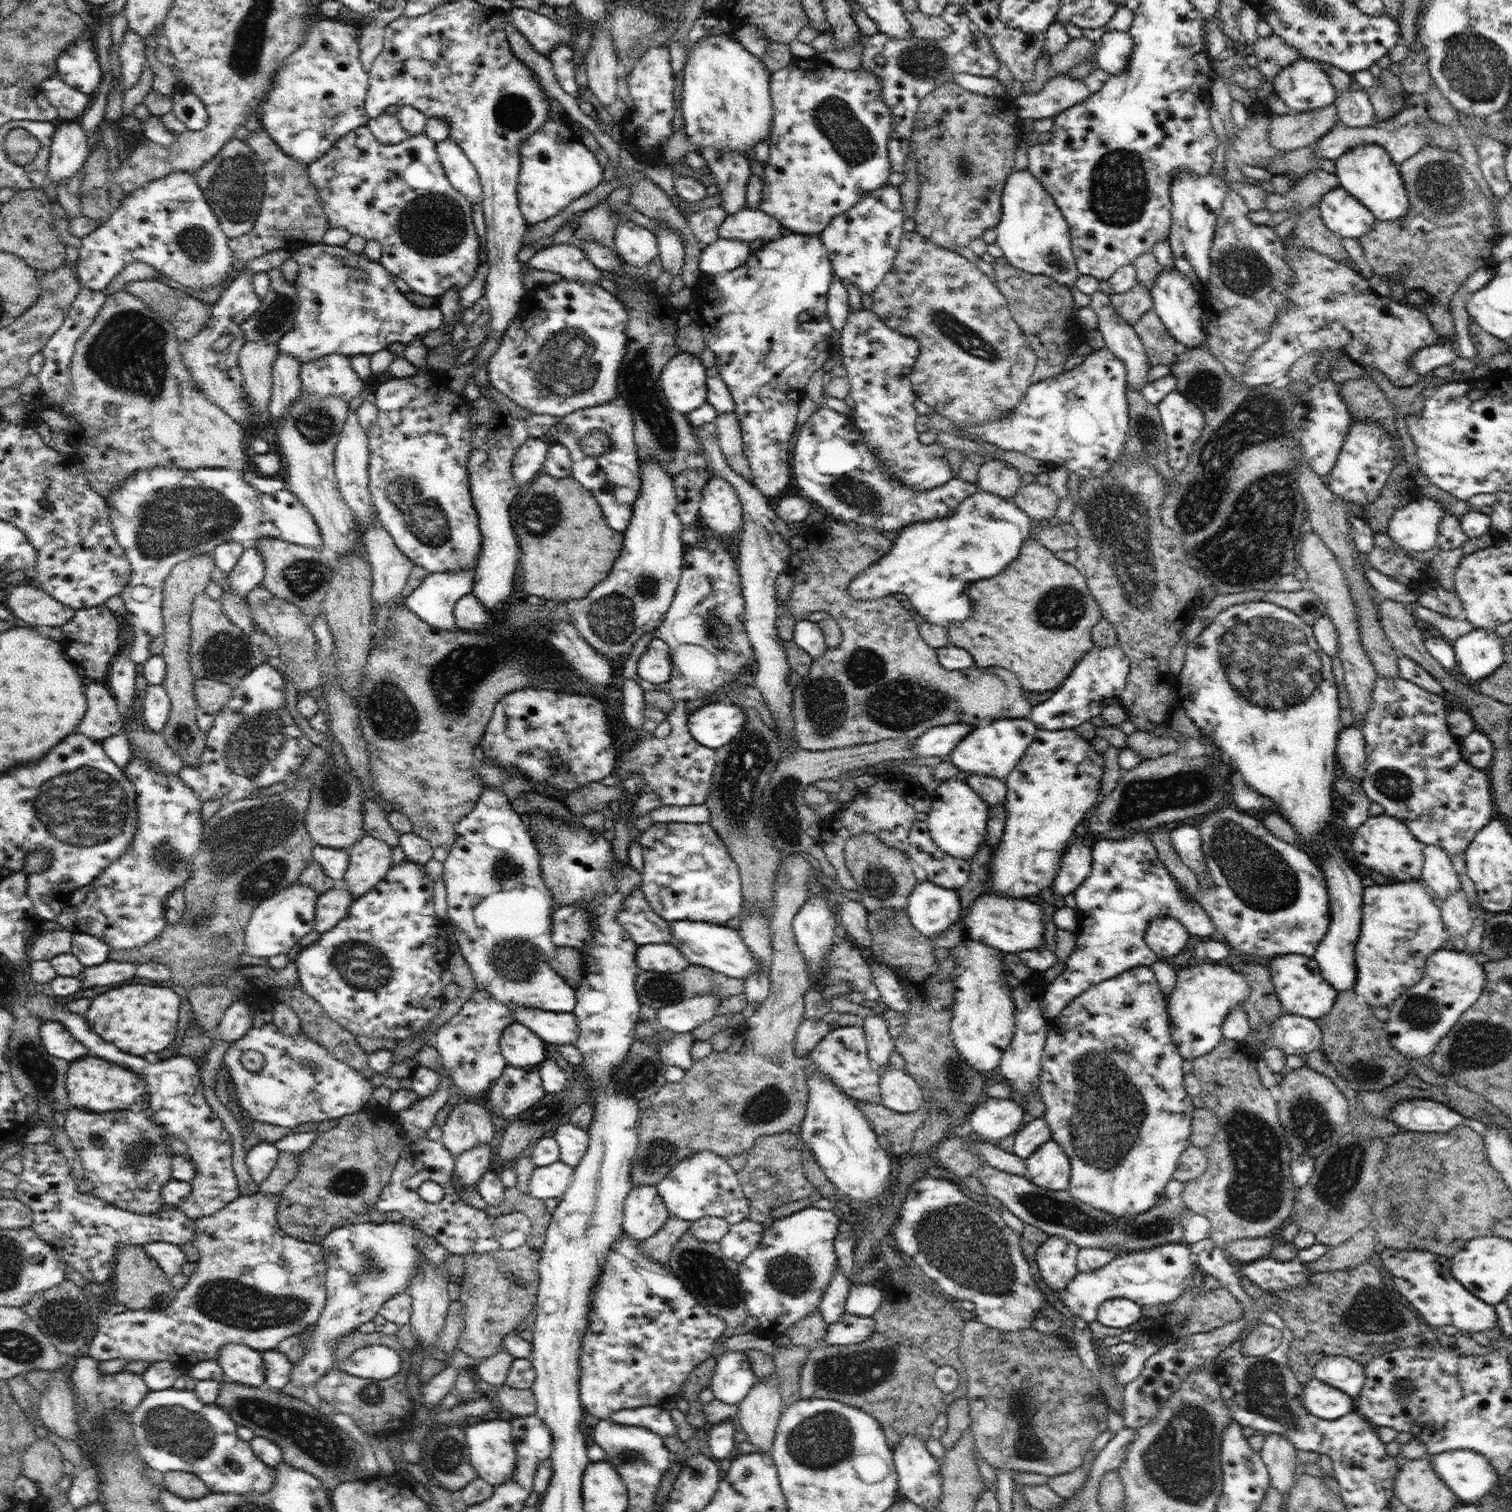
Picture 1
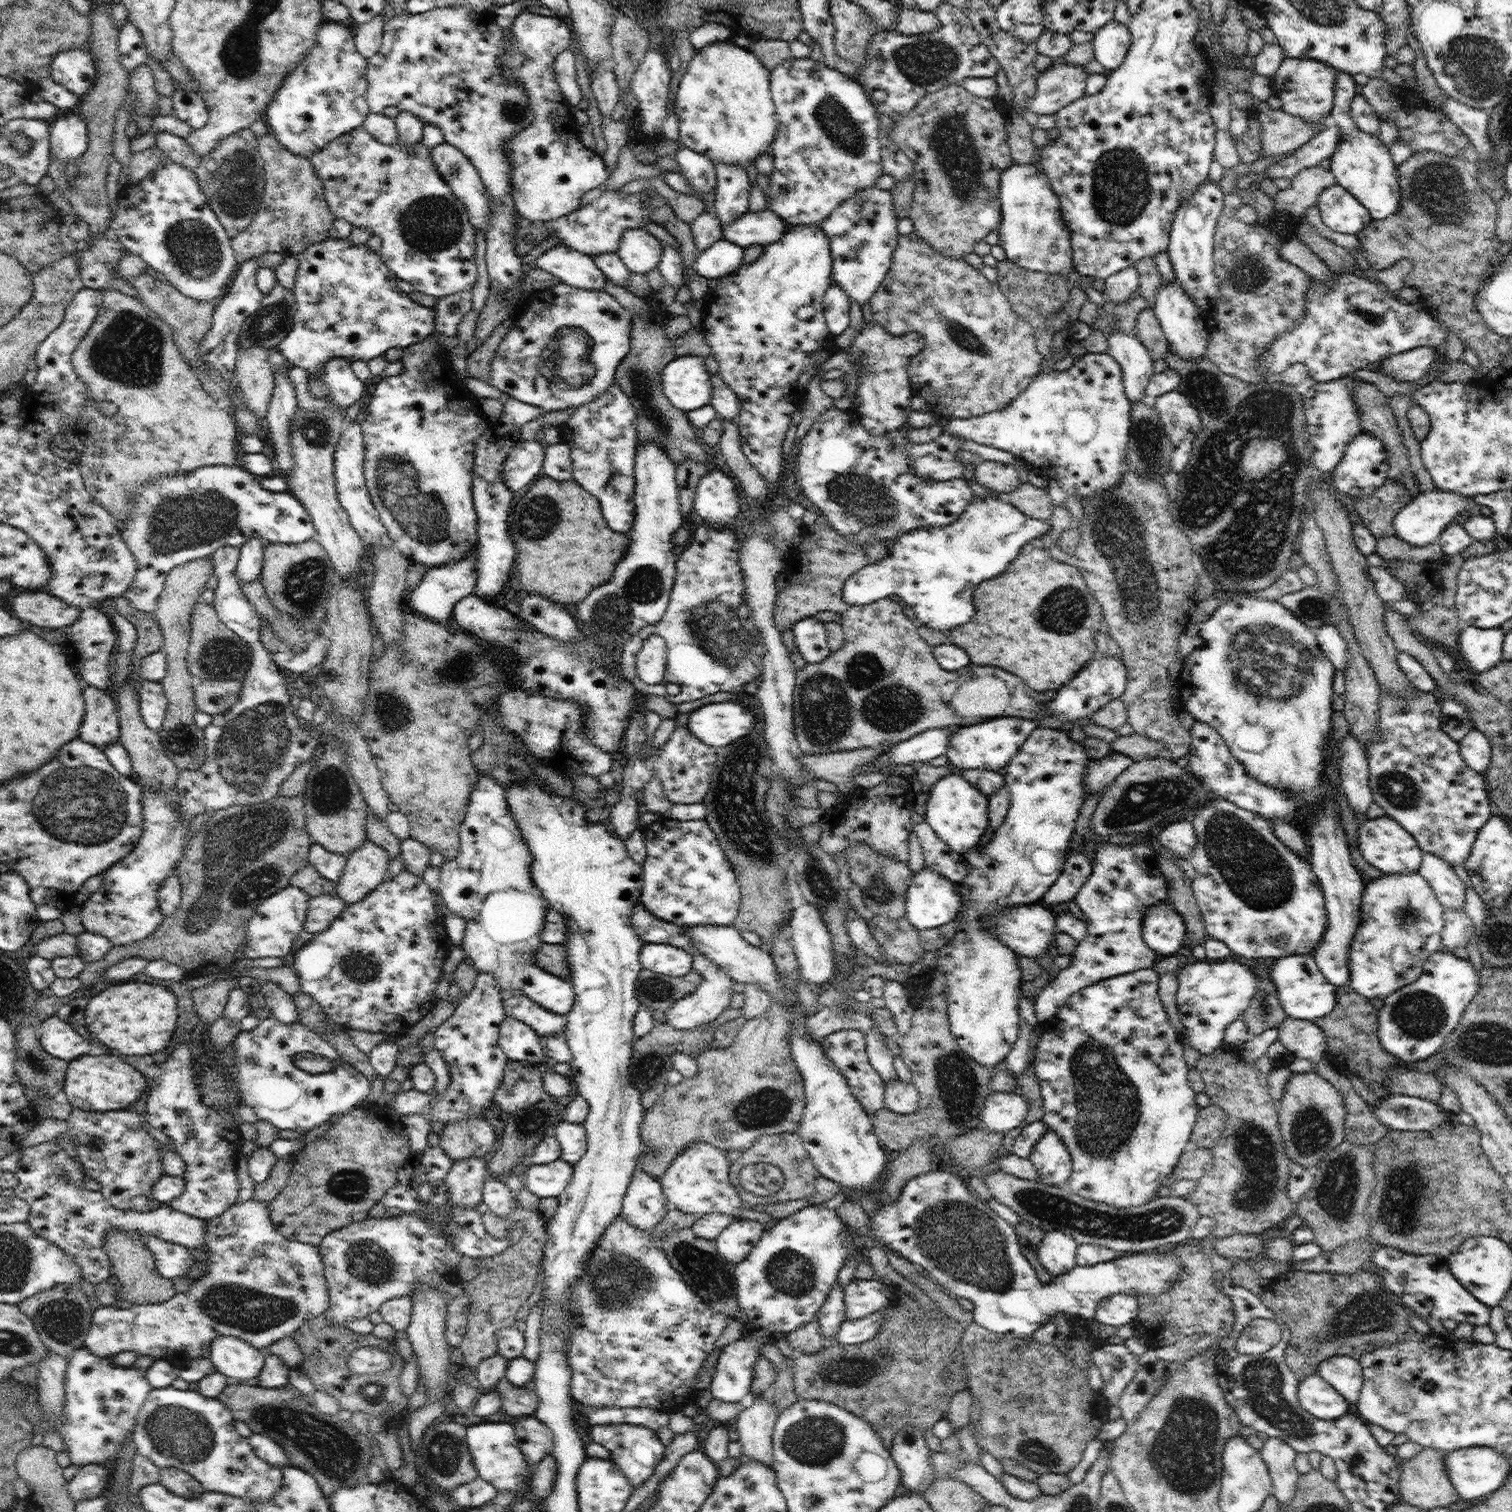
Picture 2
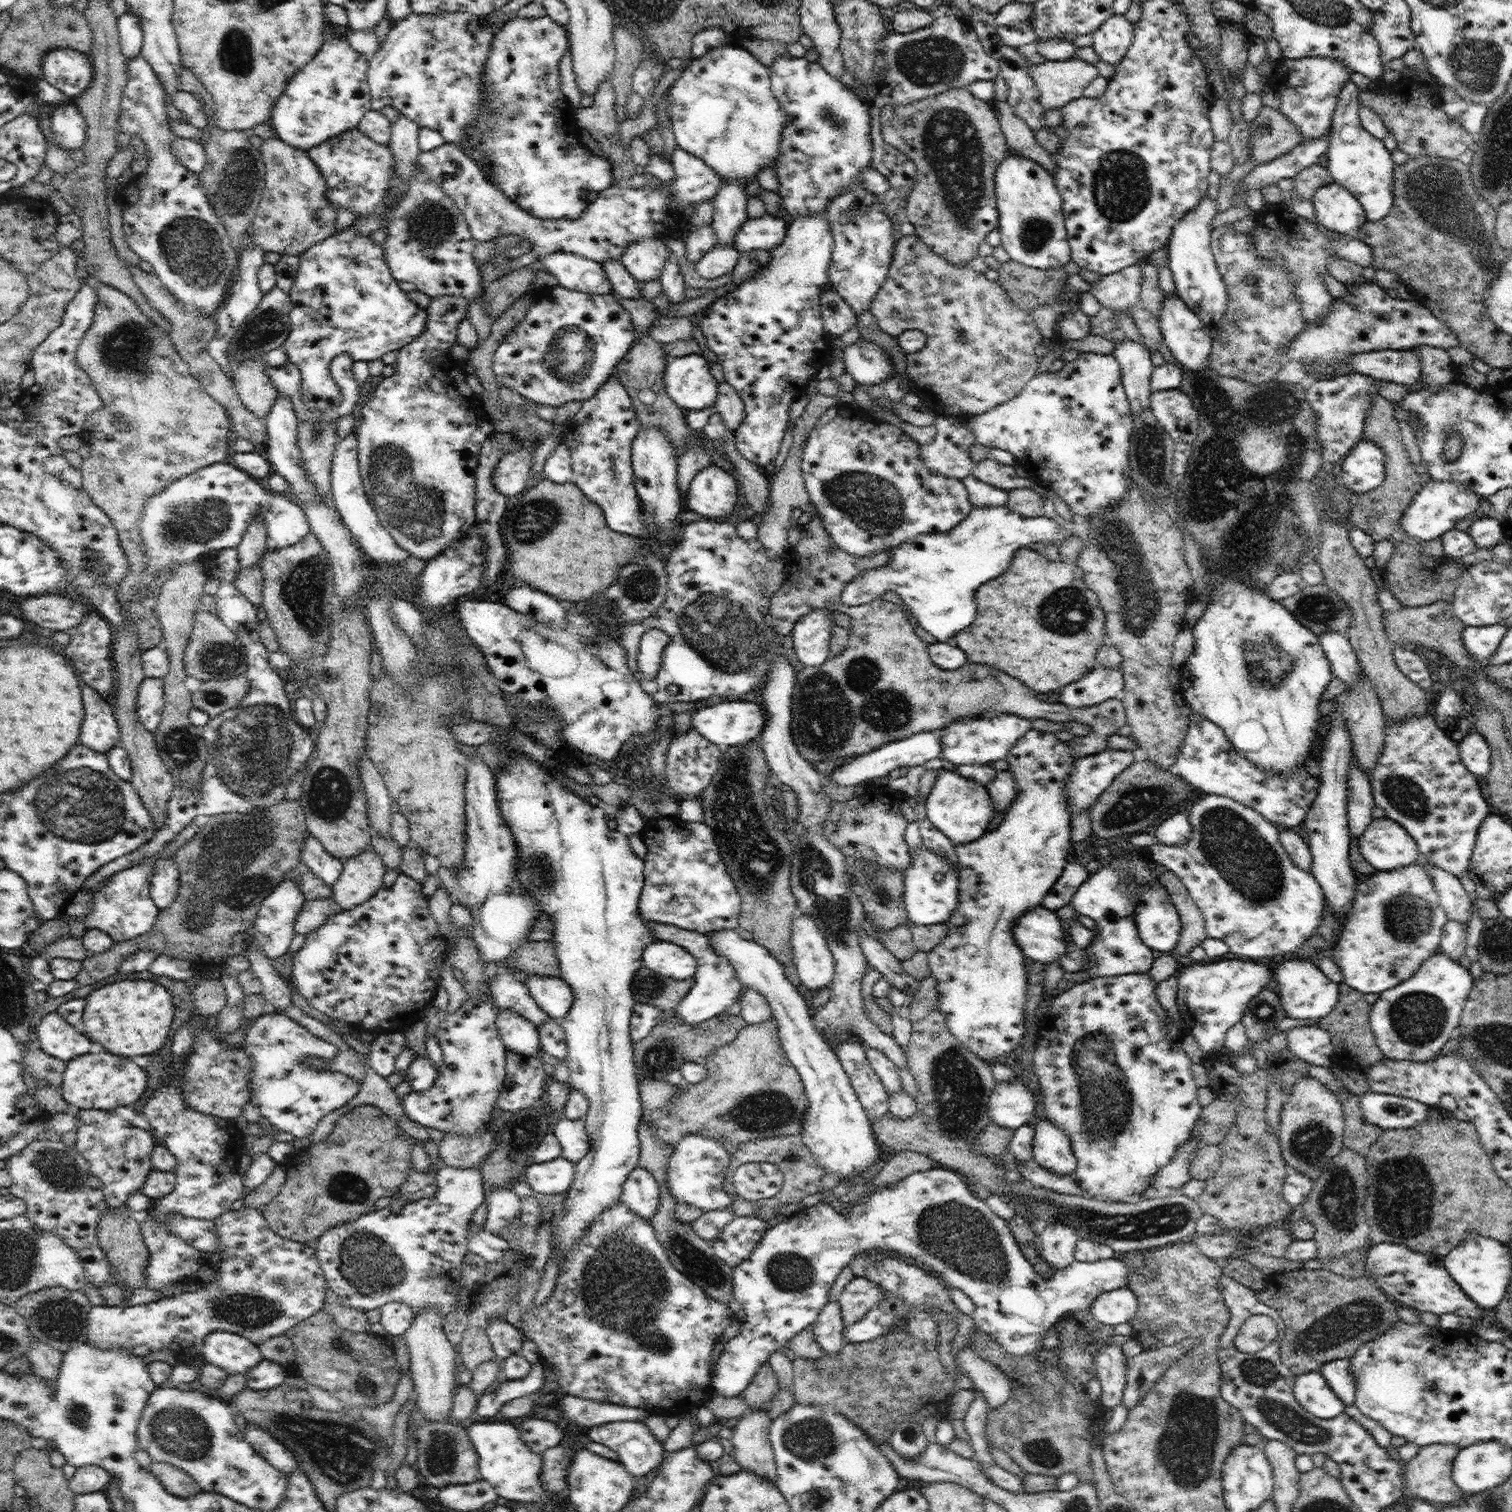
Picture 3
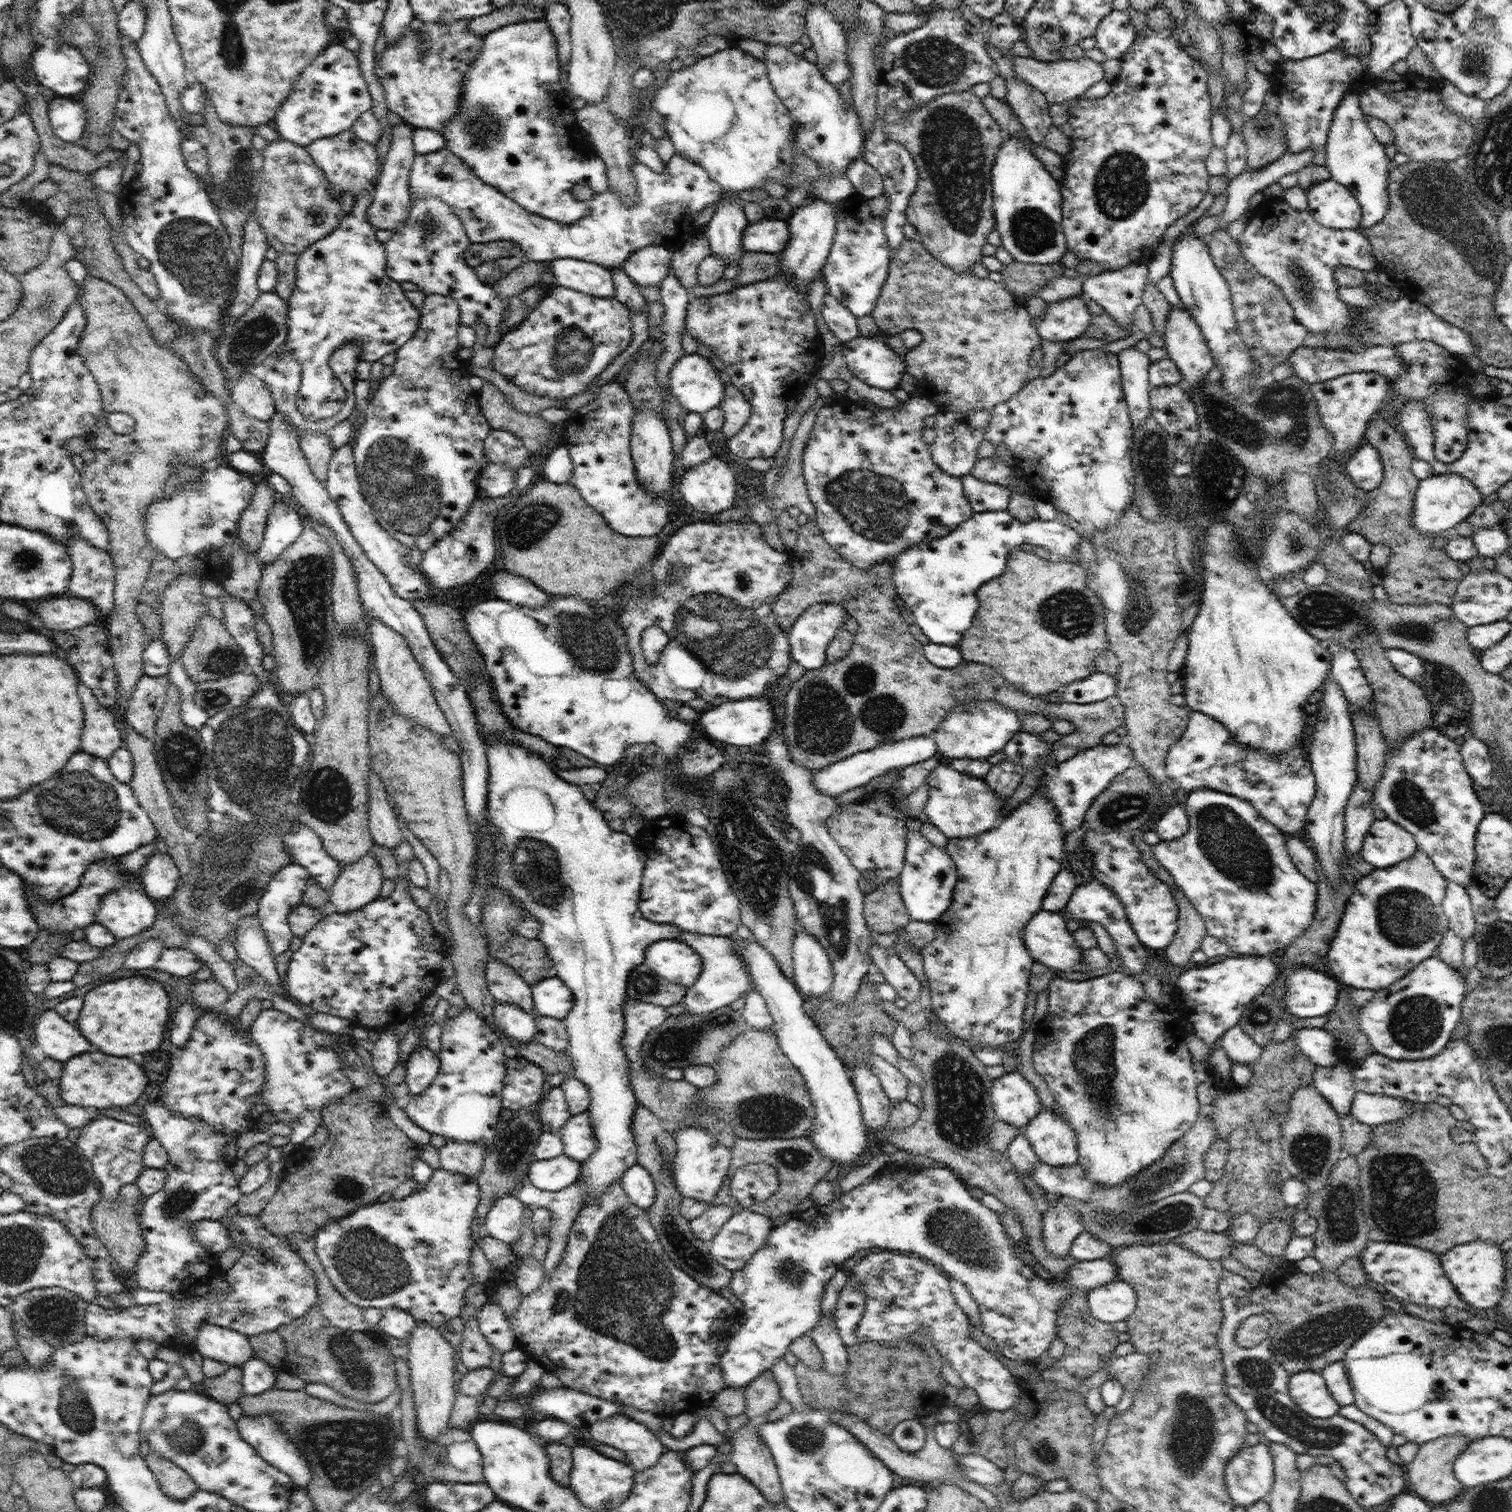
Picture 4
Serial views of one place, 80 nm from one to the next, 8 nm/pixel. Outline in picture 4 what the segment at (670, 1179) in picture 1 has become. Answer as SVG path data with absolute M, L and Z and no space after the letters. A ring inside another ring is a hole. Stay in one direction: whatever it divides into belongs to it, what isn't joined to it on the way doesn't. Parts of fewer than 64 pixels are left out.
M687 1126L676 1129L677 1153L673 1160L674 1185L681 1197L696 1199L710 1205L722 1187L731 1163L731 1149L704 1128Z

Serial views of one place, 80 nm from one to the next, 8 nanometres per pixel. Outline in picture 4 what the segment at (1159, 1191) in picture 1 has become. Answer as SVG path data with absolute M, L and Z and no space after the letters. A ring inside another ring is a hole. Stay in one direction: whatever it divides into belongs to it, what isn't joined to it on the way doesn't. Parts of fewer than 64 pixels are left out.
M1118 971L1082 980L1082 982L1064 980L1064 978L1056 976L1048 985L1048 1000L1048 1013L1038 1024L1033 1025L1037 1034L1033 1054L1035 1070L1044 1078L1049 1091L1053 1094L1059 1108L1056 1112L1074 1129L1078 1160L1085 1170L1086 1176L1100 1187L1116 1187L1116 1185L1120 1185L1120 1182L1124 1182L1131 1176L1136 1176L1151 1164L1158 1162L1174 1144L1174 1141L1182 1138L1202 1114L1197 1099L1197 1086L1200 1082L1197 1080L1192 1057L1186 1047L1188 1032L1180 1028L1168 1010L1150 1003L1140 978Z

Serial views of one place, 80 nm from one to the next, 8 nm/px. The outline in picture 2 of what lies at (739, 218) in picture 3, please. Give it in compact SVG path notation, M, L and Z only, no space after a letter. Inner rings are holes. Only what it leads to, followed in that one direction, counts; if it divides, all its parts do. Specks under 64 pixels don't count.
M714 163L717 185L713 212L718 215L723 229L749 210L752 184L746 173L746 167Z

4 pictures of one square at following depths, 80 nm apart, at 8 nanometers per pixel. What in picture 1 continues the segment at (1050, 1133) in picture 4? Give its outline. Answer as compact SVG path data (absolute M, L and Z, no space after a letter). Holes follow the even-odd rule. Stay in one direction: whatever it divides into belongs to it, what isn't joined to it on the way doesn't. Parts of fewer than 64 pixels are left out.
M1053 1139L1046 1141L1029 1156L1026 1161L1028 1168L1026 1178L1044 1189L1064 1191L1068 1189L1071 1175L1069 1156Z

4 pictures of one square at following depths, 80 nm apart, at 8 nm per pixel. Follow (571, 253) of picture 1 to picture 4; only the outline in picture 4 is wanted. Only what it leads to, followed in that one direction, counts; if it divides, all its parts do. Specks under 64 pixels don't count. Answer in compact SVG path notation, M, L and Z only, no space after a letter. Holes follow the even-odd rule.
M558 258L548 262L548 267L559 286L598 298L615 297L612 272L606 266L576 258Z

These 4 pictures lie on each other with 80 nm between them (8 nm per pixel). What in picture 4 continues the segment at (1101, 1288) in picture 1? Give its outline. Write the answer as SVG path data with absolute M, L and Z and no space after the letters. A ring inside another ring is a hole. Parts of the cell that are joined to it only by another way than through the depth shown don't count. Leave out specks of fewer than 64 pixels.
M887 1162L876 1176L841 1194L826 1206L814 1205L804 1212L786 1217L770 1232L766 1248L760 1248L742 1270L733 1272L729 1288L743 1302L744 1313L741 1314L746 1320L740 1330L729 1336L727 1350L721 1355L725 1388L743 1390L762 1372L770 1370L778 1358L789 1351L790 1343L812 1331L822 1315L820 1302L829 1280L860 1250L878 1248L913 1254L932 1261L940 1271L944 1271L944 1275L962 1282L978 1303L984 1334L994 1339L1000 1353L1018 1363L1034 1364L1034 1359L1050 1348L1057 1338L1058 1311L1073 1290L1090 1291L1110 1284L1119 1276L1117 1266L1110 1260L1097 1259L1076 1262L1063 1279L1053 1278L1049 1283L1040 1278L1016 1256L1014 1242L1007 1236L998 1213L982 1204L981 1200L976 1200L966 1182L946 1166L914 1170L898 1165L896 1171L896 1163Z

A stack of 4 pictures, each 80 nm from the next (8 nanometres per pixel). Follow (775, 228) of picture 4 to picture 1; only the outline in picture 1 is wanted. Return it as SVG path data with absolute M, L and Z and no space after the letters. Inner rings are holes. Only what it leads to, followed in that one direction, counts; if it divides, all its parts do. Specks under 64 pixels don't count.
M742 207L738 212L728 215L718 228L718 235L728 240L742 240L752 243L754 240L773 241L786 231L773 216L763 210Z

